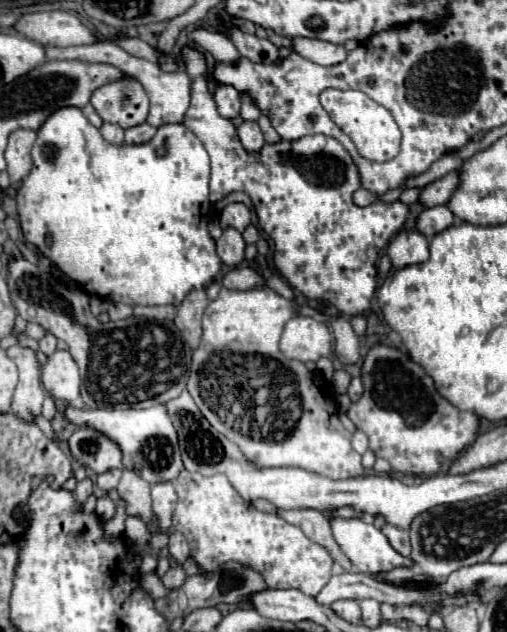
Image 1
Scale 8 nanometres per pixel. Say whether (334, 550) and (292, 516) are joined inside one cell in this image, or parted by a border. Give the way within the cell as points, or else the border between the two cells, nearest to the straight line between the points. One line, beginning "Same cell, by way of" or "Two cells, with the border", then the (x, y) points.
Same cell, by way of (319, 524)

